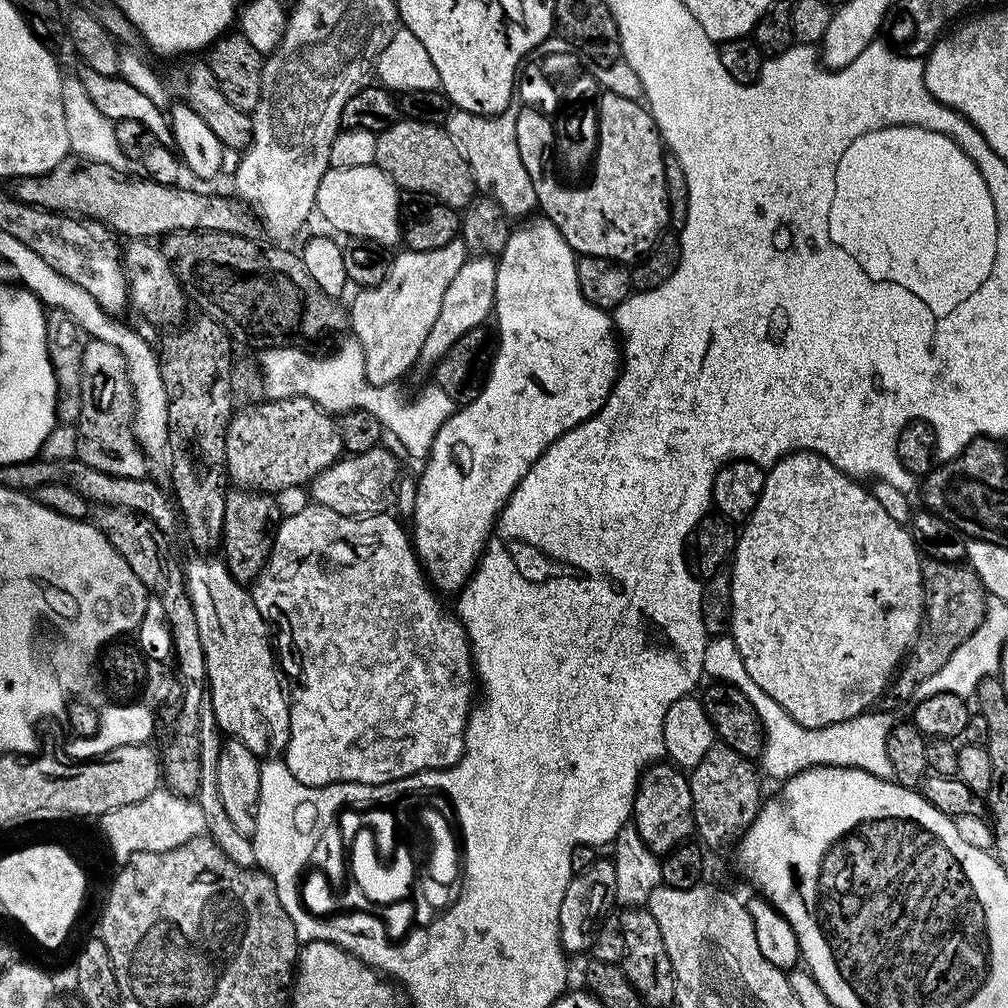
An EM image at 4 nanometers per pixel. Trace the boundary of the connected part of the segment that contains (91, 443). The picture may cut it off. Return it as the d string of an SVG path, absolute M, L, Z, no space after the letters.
M88 340L82 352L82 410L80 421L75 425L79 460L86 462L86 466L94 466L94 470L102 470L118 478L148 476L150 461L136 439L133 419L132 383L122 350L110 346L110 342Z

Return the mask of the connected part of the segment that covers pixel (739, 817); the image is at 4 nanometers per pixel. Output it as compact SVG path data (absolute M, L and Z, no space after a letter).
M713 742L710 750L706 750L702 757L702 762L698 762L698 766L687 773L690 798L694 806L695 835L701 836L699 839L705 849L720 850L716 848L735 845L744 835L744 830L755 822L762 803L762 772L757 765L756 769L752 764L755 763L749 757L738 754L738 750L730 750L730 746Z

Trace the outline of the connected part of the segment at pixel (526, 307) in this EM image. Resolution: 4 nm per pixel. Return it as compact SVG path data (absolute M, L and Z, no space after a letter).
M547 218L539 219L529 219L524 222L529 222L529 224L524 224L521 228L513 227L508 233L506 246L498 257L496 265L496 302L494 305L494 321L496 320L494 328L498 333L498 343L496 356L492 359L492 367L488 370L488 379L484 382L484 388L478 394L478 398L474 398L466 405L457 407L453 411L452 417L446 423L440 425L438 434L432 443L432 448L423 461L424 473L421 474L420 480L415 481L416 502L415 510L410 514L410 520L412 520L410 539L415 554L420 559L420 567L423 568L425 576L441 593L459 593L460 589L467 584L468 579L476 571L476 565L479 564L484 549L488 546L488 539L492 536L492 529L495 528L496 521L500 518L500 512L508 505L508 499L514 494L514 490L522 482L522 478L526 478L530 466L534 466L534 462L538 462L540 455L564 432L574 430L582 422L586 422L594 414L598 414L598 410L602 410L610 390L616 384L616 377L620 374L622 348L618 343L618 333L614 327L613 317L605 309L593 306L584 297L582 290L578 286L577 253L572 251L572 247L566 242L566 238L562 238L562 234L558 230L558 226L554 226L554 222L550 222Z

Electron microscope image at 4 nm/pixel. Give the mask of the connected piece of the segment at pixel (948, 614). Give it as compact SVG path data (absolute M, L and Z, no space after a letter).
M925 557L921 561L925 611L917 640L890 685L890 694L898 700L912 700L918 686L945 666L961 642L981 625L985 618L988 595L975 571L964 564Z

